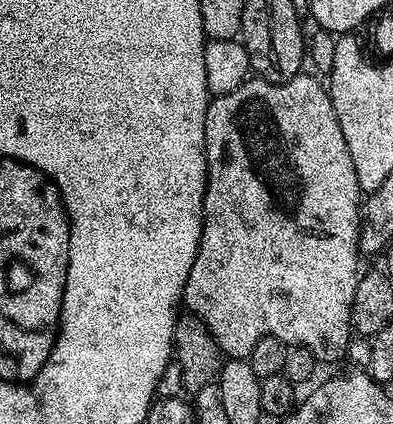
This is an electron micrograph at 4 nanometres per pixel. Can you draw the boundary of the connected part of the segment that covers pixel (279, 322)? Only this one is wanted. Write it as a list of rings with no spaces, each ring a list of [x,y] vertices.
[[[307,72],[294,75],[285,82],[268,82],[259,76],[249,77],[234,92],[215,95],[209,101],[206,112],[206,160],[208,161],[208,187],[204,193],[204,227],[200,233],[200,247],[194,256],[190,276],[184,285],[183,305],[210,328],[210,336],[218,344],[221,355],[232,360],[247,359],[248,354],[267,334],[288,343],[289,347],[305,346],[316,357],[317,363],[336,362],[345,357],[348,344],[354,337],[352,329],[352,305],[356,291],[356,258],[360,253],[360,208],[362,191],[358,176],[354,176],[354,160],[350,160],[350,148],[346,148],[346,136],[338,124],[334,104],[325,83],[311,78]]]

